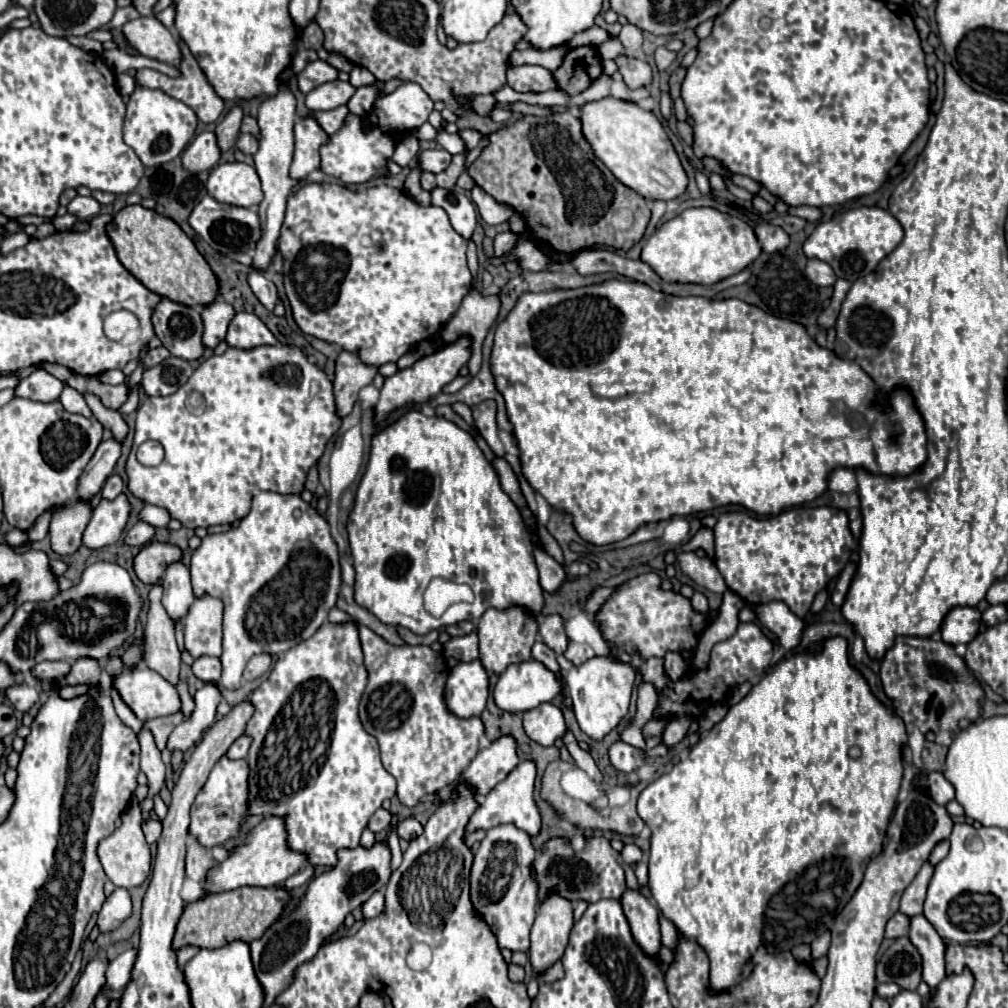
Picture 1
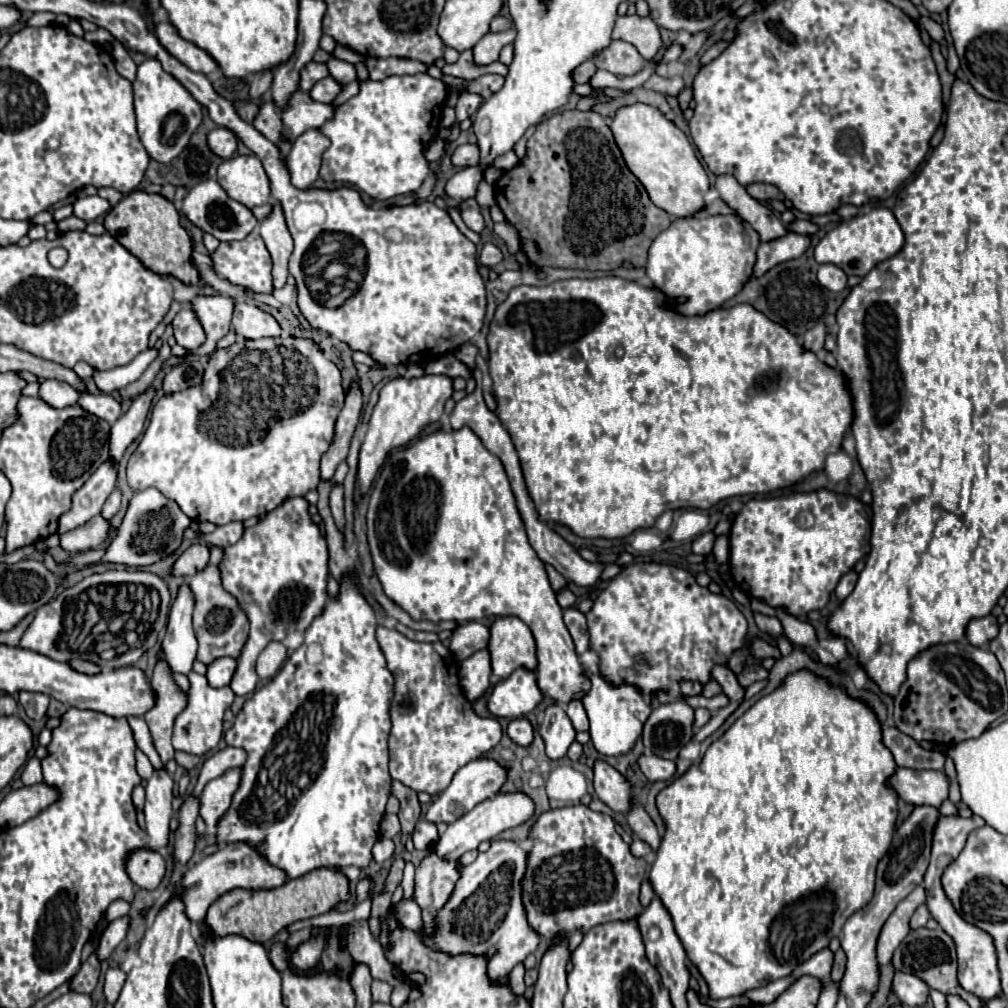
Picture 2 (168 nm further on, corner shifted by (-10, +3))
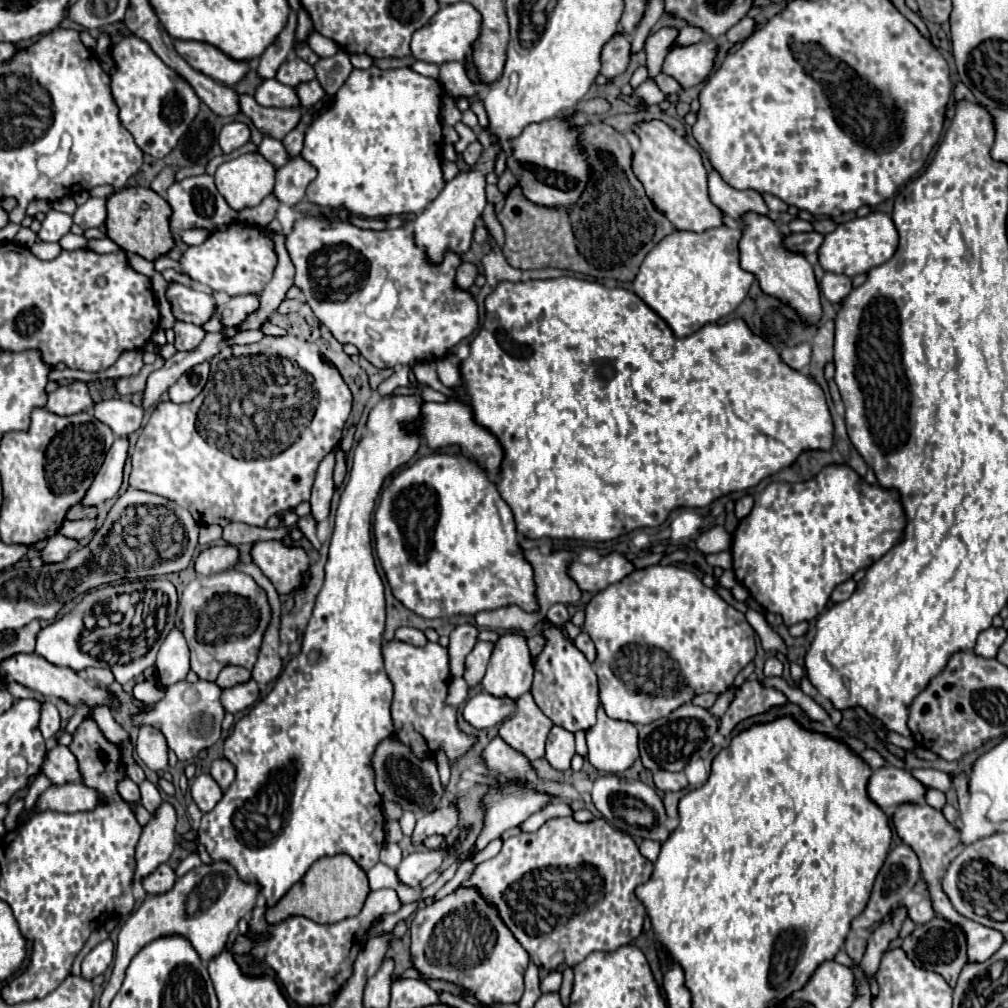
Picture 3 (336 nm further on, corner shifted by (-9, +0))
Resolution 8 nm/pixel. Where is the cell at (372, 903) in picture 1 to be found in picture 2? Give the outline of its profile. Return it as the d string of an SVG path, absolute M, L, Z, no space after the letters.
M507 840L491 842L491 848L475 858L473 864L461 870L461 876L453 888L453 894L443 908L437 910L435 934L425 934L421 908L415 900L401 900L395 908L395 918L403 922L407 930L419 932L423 944L435 952L447 956L473 954L487 958L487 976L495 984L507 984L513 966L521 964L527 954L535 952L539 936L527 926L523 914L523 902L519 894L519 882L523 878L527 852Z

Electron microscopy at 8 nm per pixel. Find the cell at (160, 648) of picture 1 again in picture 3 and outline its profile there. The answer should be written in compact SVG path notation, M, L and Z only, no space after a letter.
M150 725L140 727L140 735L136 741L136 755L156 773L162 773L168 769L168 745L166 737L158 733L158 729Z

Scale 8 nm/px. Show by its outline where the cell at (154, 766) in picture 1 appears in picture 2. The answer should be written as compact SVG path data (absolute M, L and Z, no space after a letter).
M155 770L147 780L145 800L145 830L149 836L149 850L159 850L169 844L169 820L173 814L173 780L165 770Z

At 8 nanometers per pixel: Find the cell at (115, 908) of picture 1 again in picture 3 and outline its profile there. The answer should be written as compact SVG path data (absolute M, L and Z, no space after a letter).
M106 939L102 943L98 943L82 961L82 977L92 981L96 975L104 973L106 967L112 963L114 957L114 943L112 939Z

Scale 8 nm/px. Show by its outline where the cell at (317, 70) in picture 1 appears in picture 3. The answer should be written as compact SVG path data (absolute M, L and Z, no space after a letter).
M290 55L286 59L286 63L278 69L276 73L276 79L284 85L290 85L290 87L298 87L302 83L308 83L314 79L314 67L308 65L306 61L302 61L300 57L296 55Z

